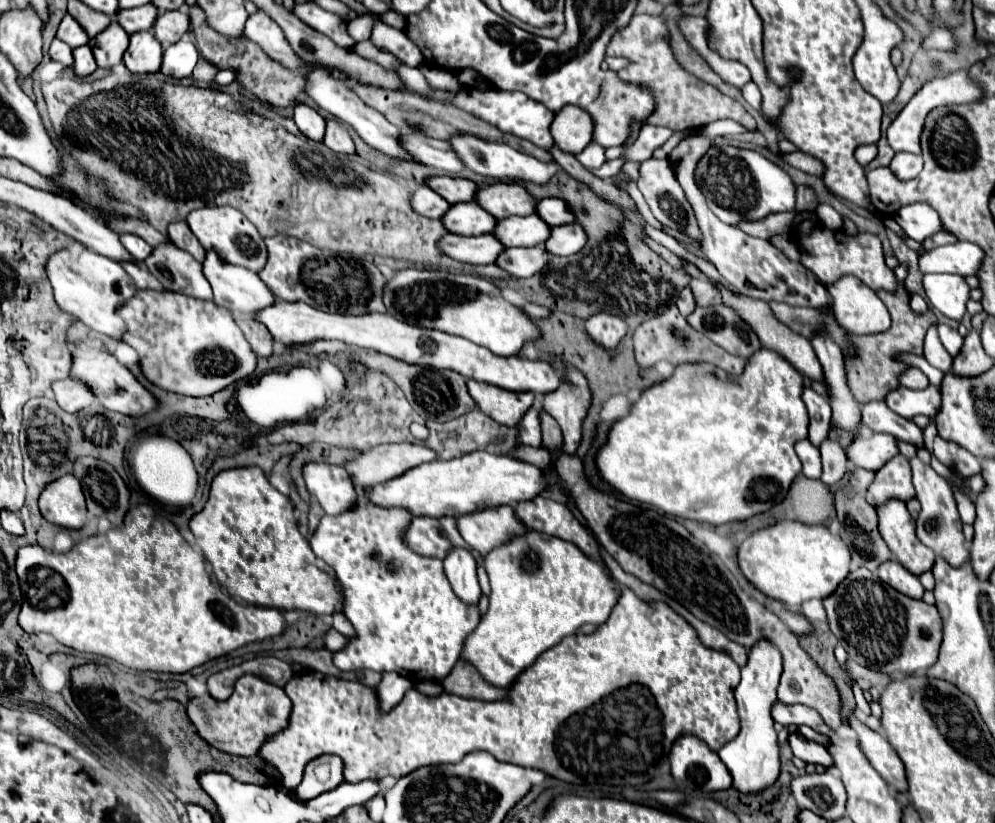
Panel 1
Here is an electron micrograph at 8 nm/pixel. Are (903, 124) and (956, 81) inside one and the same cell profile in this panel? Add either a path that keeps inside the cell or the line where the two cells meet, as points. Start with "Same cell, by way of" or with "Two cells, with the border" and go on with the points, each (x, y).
Same cell, by way of (932, 99)

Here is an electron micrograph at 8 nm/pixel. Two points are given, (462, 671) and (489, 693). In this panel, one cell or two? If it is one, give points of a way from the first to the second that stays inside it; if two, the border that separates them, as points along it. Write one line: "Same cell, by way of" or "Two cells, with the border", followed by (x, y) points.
Same cell, by way of (474, 679)

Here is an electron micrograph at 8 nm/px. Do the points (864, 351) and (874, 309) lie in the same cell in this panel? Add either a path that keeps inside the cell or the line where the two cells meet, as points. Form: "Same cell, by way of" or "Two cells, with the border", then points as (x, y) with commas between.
Two cells, with the border (851, 336), (878, 334), (886, 332), (891, 327), (892, 320), (889, 309), (881, 298), (877, 296), (876, 291)

